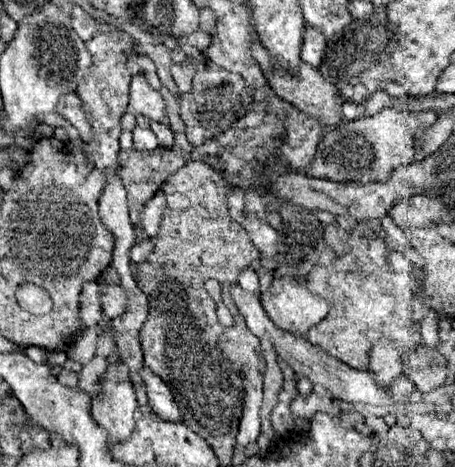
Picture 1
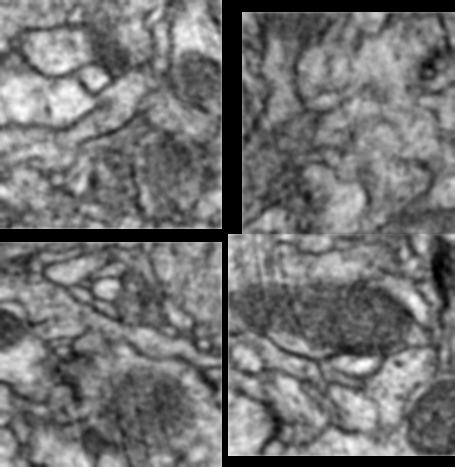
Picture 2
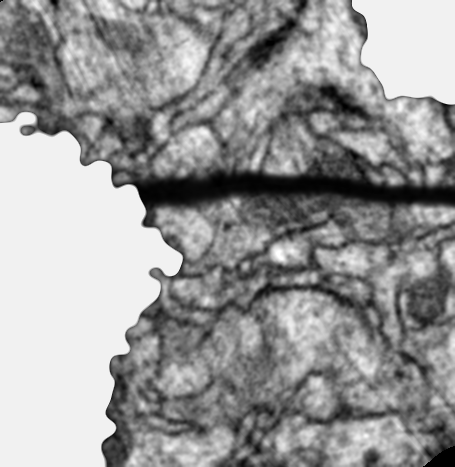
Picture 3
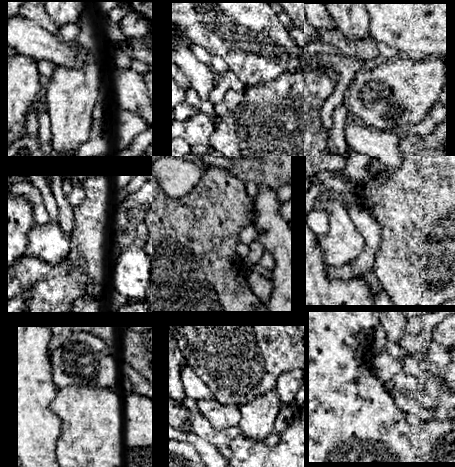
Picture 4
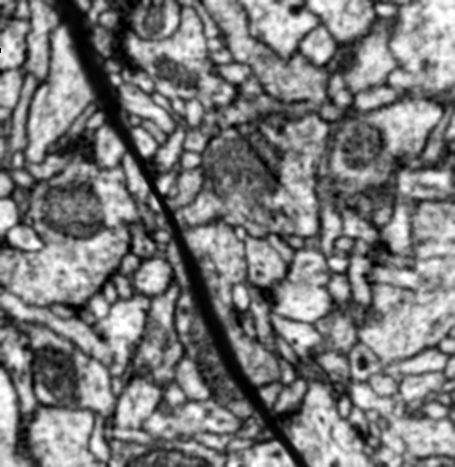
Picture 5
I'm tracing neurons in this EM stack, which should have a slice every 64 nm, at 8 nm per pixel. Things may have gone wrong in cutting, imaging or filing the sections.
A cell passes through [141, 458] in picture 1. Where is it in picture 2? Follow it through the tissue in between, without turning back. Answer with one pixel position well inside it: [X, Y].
[390, 388]

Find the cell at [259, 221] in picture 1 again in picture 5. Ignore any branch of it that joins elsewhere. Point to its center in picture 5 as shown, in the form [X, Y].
[265, 266]

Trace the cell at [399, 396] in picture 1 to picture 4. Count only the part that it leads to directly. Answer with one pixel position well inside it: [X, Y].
[396, 324]

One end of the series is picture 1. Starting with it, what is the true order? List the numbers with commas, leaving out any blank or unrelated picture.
1, 2, 5, 3, 4

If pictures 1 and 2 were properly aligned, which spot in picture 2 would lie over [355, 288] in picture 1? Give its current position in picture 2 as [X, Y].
[358, 155]

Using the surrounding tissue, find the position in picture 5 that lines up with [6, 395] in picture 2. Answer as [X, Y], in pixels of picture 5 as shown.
[29, 87]

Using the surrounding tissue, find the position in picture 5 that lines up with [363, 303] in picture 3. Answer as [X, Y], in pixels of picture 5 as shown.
[78, 307]

